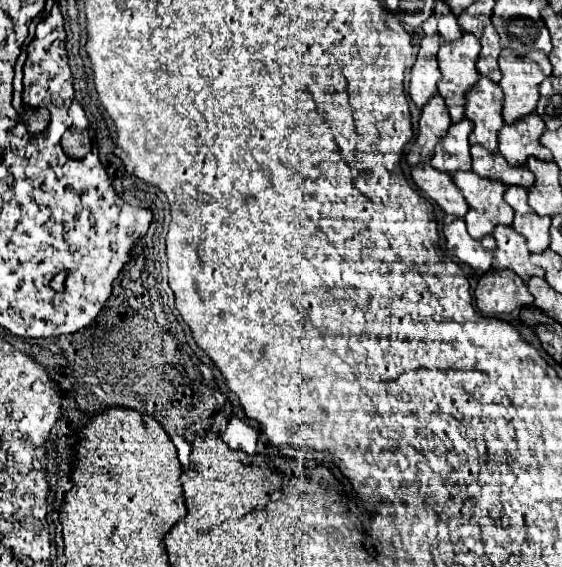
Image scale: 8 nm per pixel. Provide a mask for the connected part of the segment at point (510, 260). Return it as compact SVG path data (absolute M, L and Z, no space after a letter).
M497 226L493 230L493 236L497 240L495 248L495 260L493 268L495 270L513 270L517 276L521 276L525 282L529 276L545 276L543 268L535 268L529 262L529 248L525 244L525 238L521 238L511 226Z

